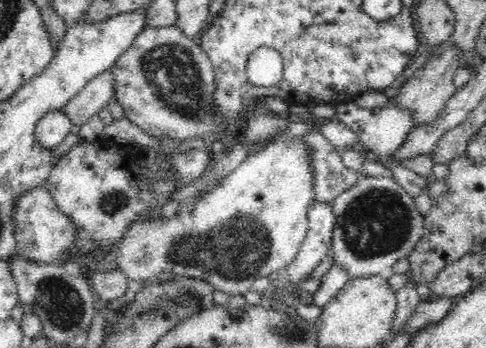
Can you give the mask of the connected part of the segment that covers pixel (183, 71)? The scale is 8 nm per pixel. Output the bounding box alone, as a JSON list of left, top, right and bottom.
[109,26,238,141]

